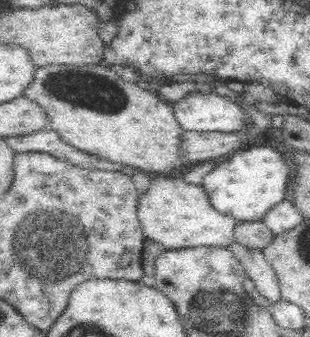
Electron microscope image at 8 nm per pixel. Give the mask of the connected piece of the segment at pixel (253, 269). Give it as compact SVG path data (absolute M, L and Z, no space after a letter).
M237 242L227 248L231 250L237 262L245 267L246 275L251 277L255 289L267 299L267 302L271 304L282 299L279 277L262 251L245 248Z

